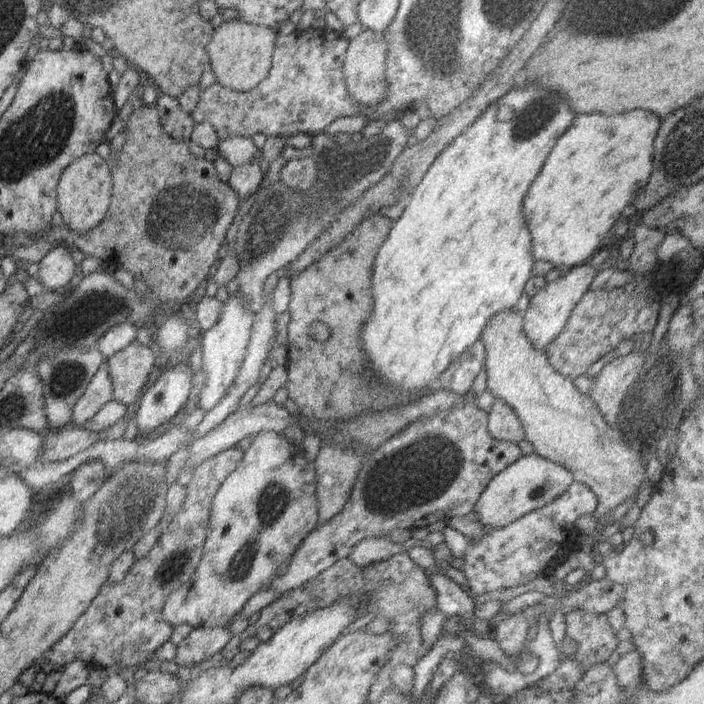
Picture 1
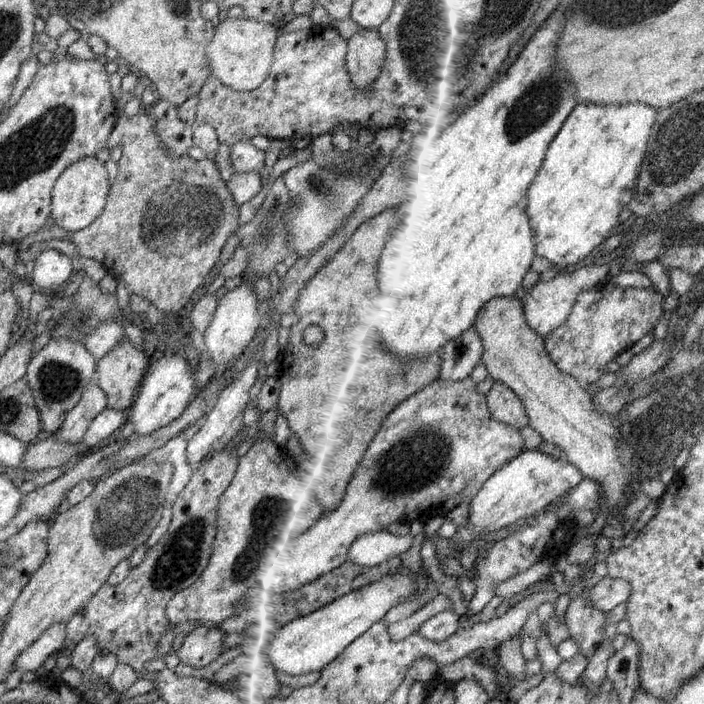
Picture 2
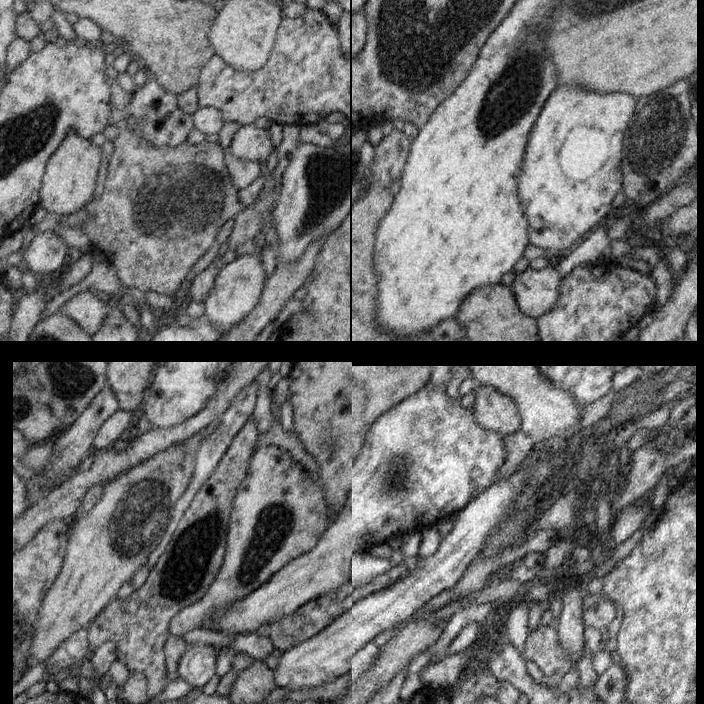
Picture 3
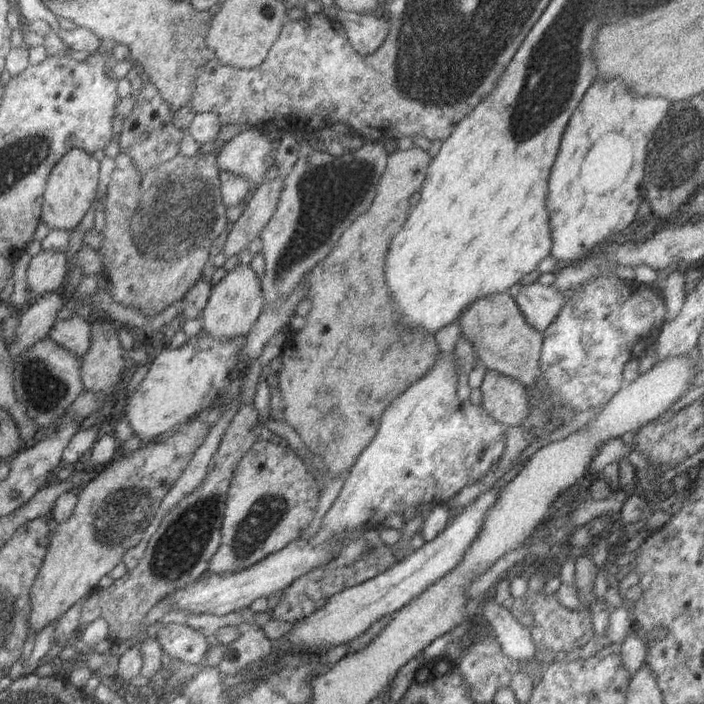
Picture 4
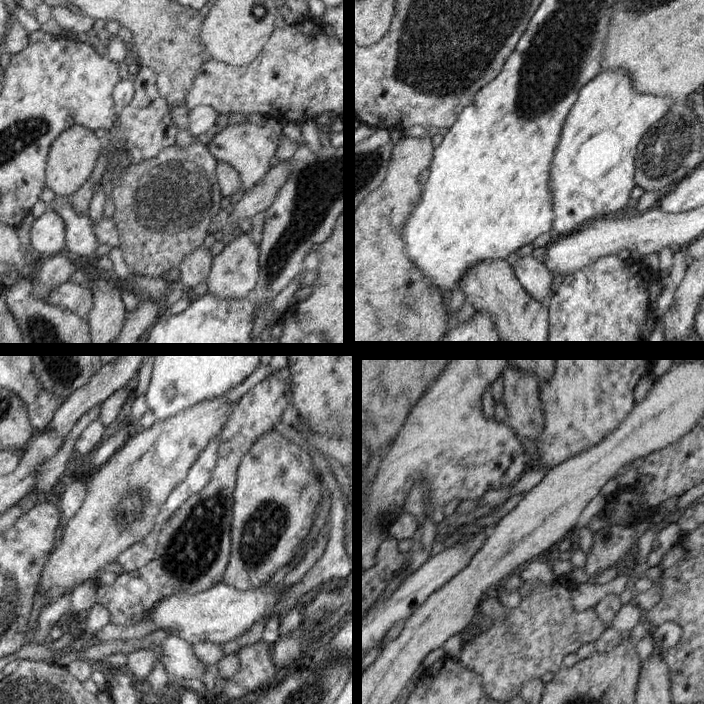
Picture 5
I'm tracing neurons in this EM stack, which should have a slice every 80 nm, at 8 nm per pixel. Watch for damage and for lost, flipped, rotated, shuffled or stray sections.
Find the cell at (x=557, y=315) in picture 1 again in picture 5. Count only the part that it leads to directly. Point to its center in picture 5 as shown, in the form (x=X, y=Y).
(x=534, y=277)

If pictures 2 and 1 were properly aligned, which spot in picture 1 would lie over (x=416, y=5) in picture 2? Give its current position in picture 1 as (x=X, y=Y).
(x=419, y=3)

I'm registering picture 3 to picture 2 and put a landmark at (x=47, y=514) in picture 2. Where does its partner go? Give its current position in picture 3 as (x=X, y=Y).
(x=63, y=518)

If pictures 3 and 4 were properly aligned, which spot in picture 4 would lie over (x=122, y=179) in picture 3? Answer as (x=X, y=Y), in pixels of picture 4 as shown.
(x=121, y=194)

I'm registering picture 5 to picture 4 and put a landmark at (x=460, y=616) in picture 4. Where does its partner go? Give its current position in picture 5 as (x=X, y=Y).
(x=464, y=619)

